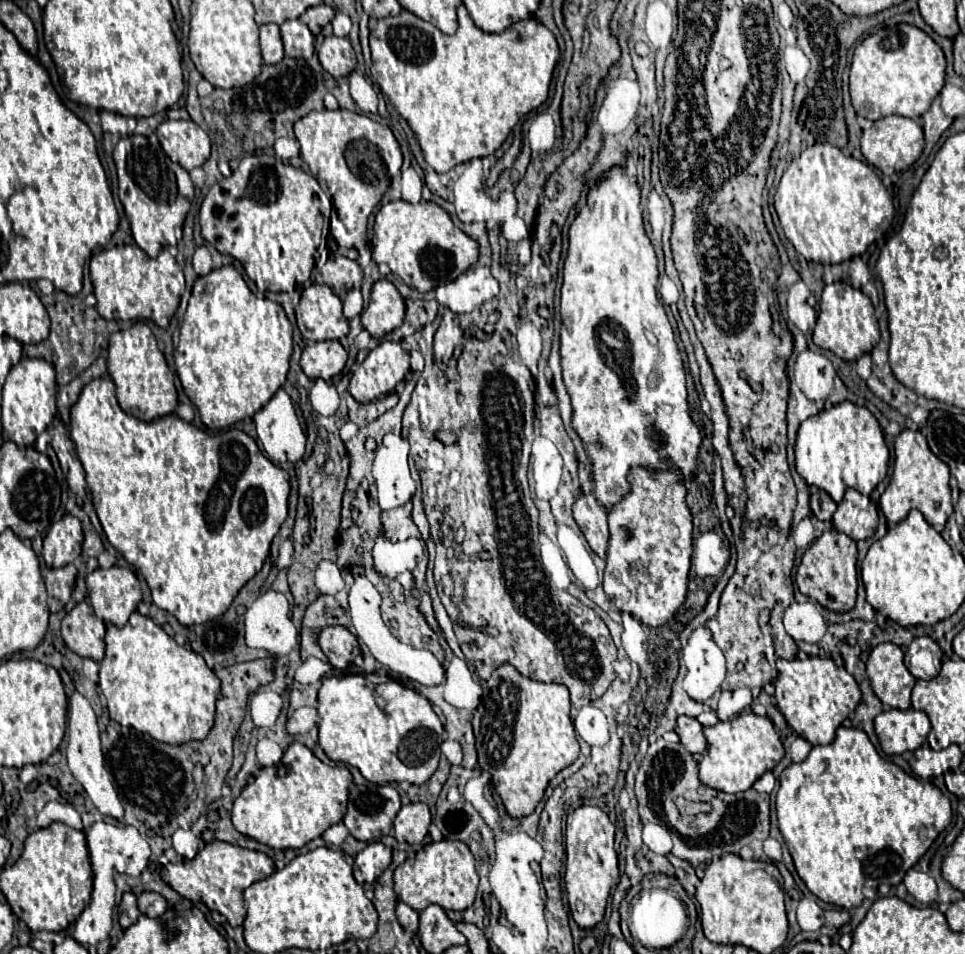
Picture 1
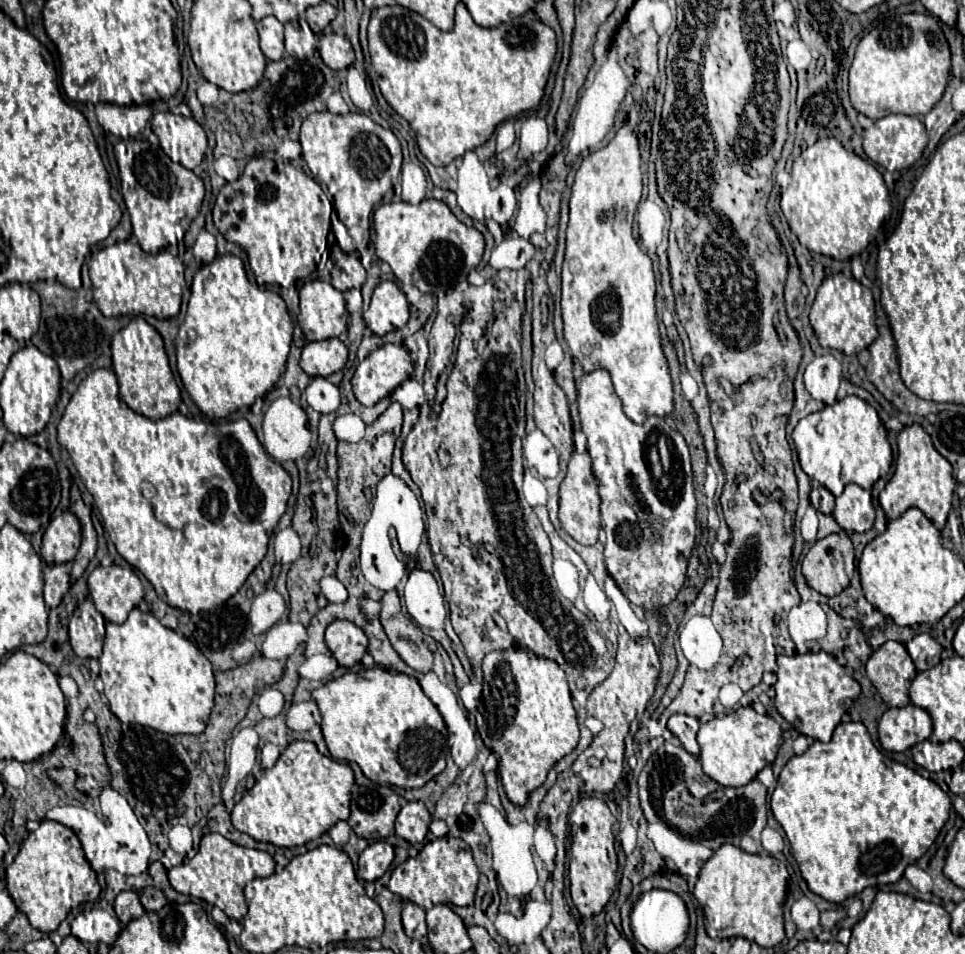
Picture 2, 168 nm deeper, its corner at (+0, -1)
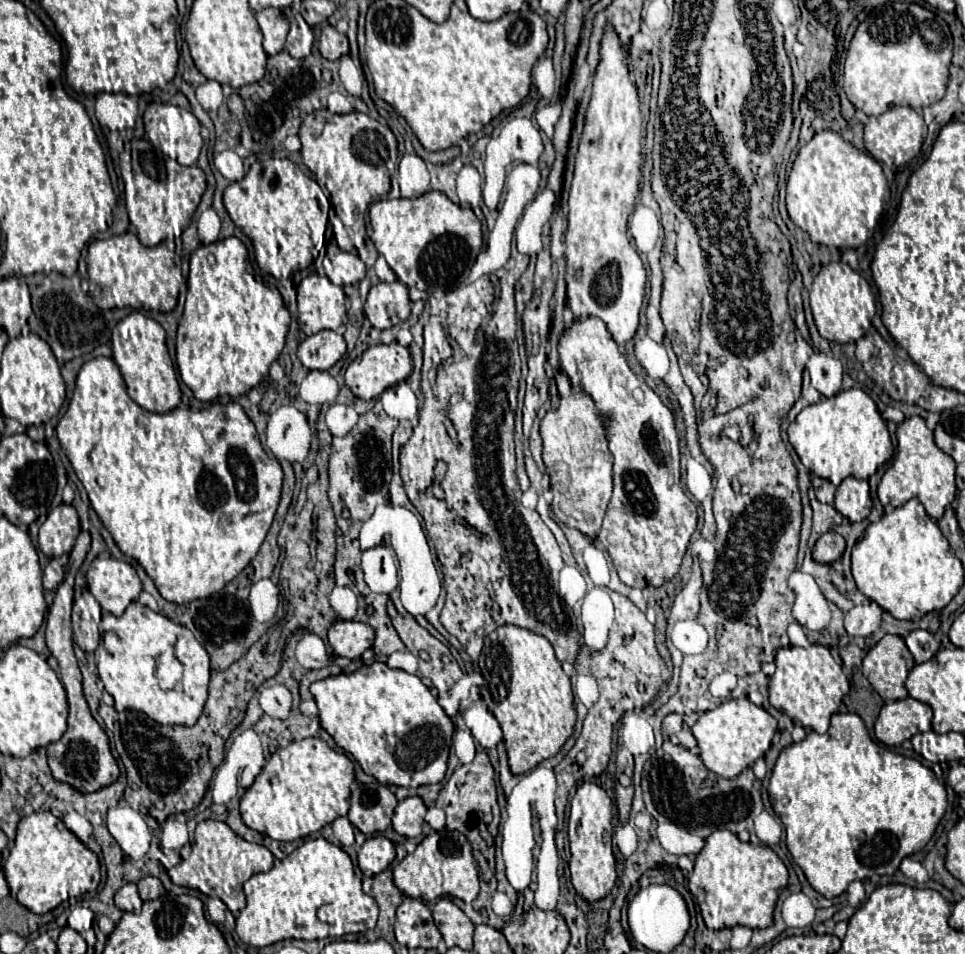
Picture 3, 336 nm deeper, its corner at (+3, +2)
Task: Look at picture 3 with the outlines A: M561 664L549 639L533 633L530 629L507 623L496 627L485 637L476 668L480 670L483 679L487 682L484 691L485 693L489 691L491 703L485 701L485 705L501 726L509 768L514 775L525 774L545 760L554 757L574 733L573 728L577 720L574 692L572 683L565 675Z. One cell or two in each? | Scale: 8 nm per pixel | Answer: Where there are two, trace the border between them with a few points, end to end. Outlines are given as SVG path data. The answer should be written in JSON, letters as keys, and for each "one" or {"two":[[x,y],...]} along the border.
{"A":"one"}

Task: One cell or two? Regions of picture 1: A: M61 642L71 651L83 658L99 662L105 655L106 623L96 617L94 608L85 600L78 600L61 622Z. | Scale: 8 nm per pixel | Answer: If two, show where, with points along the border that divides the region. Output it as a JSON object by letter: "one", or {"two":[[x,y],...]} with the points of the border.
{"A":"one"}

